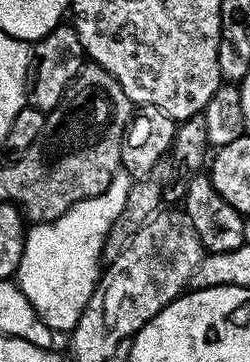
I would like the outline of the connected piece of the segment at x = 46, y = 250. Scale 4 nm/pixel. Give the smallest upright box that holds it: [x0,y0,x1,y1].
[16,170,131,334]

